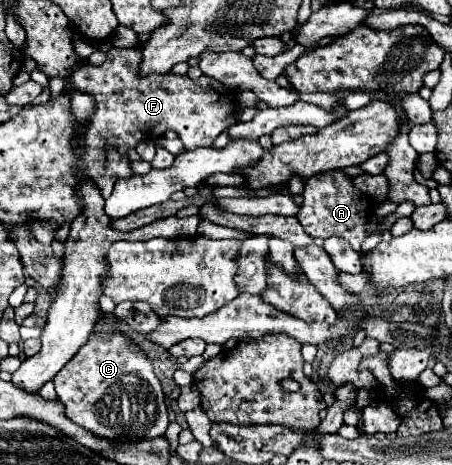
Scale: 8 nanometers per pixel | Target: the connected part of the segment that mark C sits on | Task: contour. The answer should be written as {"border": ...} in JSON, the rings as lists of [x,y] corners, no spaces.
{"border":[[[124,334],[90,336],[90,340],[74,354],[72,362],[68,362],[52,382],[56,386],[58,400],[66,406],[70,418],[86,430],[92,430],[94,434],[102,434],[104,438],[156,438],[166,432],[168,412],[164,404],[162,384],[156,378],[152,362],[144,354],[144,350]]]}

